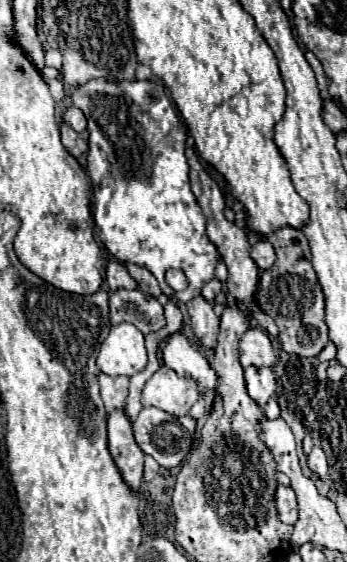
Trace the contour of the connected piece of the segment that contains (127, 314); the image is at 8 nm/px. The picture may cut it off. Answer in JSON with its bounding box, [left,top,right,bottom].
[110,289,166,335]

